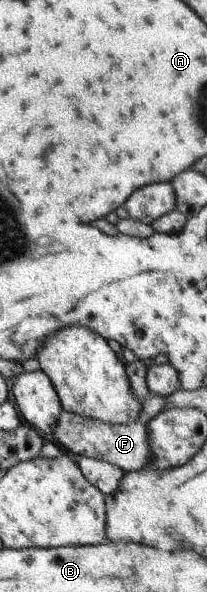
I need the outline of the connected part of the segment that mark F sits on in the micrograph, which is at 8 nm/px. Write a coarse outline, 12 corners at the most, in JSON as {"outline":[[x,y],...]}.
{"outline":[[60,411],[61,450],[124,472],[147,466],[147,428]]}

